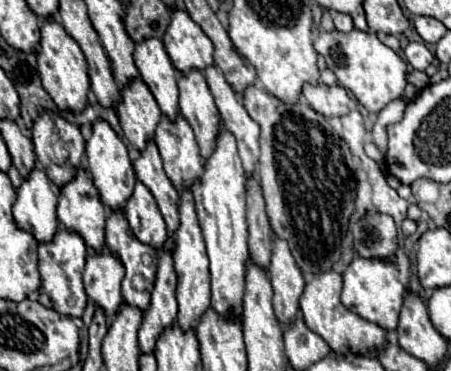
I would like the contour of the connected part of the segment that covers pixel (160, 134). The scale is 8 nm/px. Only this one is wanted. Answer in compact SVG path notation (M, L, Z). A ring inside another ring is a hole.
M162 116L156 126L154 140L164 160L164 172L172 184L176 188L178 182L186 182L186 186L190 186L190 182L198 178L198 170L202 170L202 156L188 120L182 116L176 116L176 120Z

